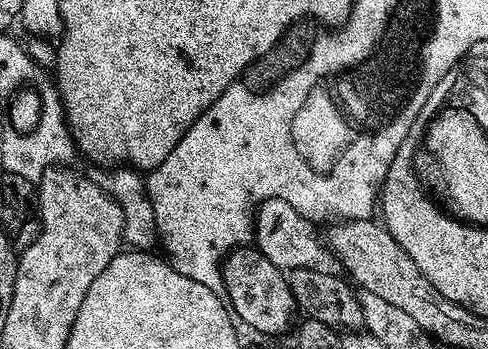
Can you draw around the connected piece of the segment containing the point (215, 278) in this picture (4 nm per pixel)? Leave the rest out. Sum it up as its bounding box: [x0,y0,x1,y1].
[145,81,379,300]

